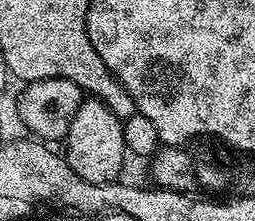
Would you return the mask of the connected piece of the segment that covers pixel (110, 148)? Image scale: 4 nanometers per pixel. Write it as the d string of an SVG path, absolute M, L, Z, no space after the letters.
M87 96L80 103L76 116L72 119L72 127L68 127L68 135L64 139L64 156L70 169L80 175L88 183L108 185L119 180L122 173L122 164L128 160L123 118L114 114L107 105L97 97Z

